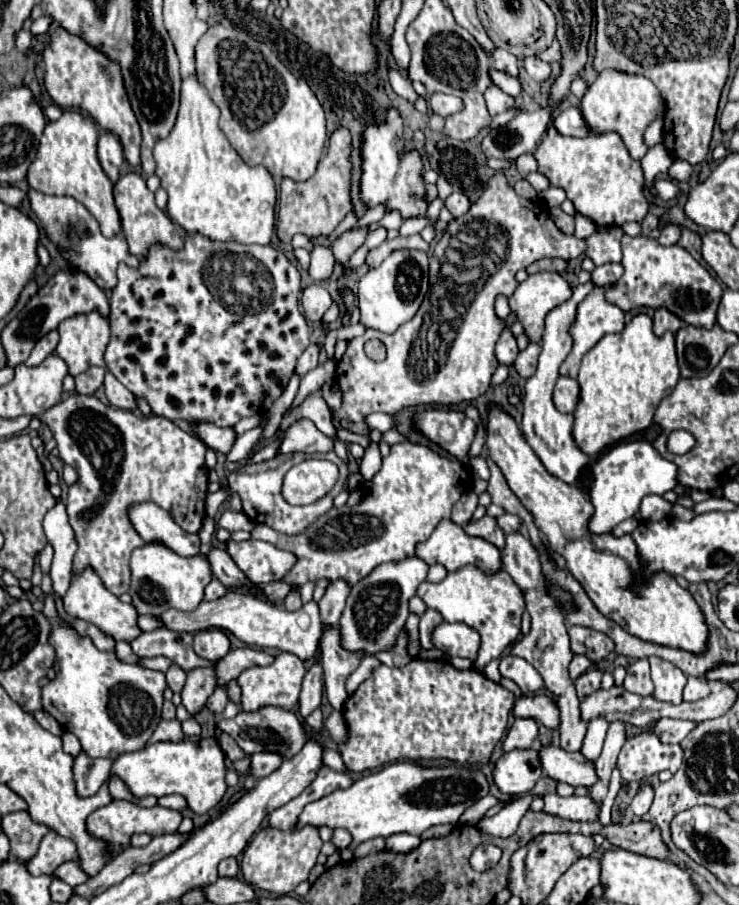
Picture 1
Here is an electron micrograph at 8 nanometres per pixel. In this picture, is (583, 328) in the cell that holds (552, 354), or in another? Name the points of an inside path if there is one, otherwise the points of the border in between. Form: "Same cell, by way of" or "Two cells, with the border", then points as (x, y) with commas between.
Two cells, with the border (560, 376), (561, 364), (565, 361), (573, 347), (573, 337), (570, 329), (575, 323), (577, 308), (593, 291), (593, 288)

